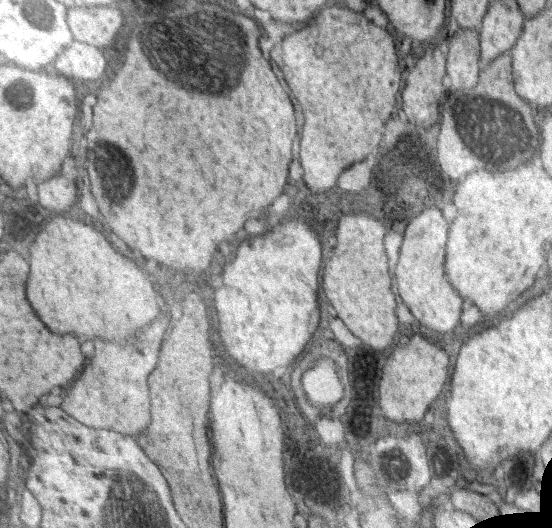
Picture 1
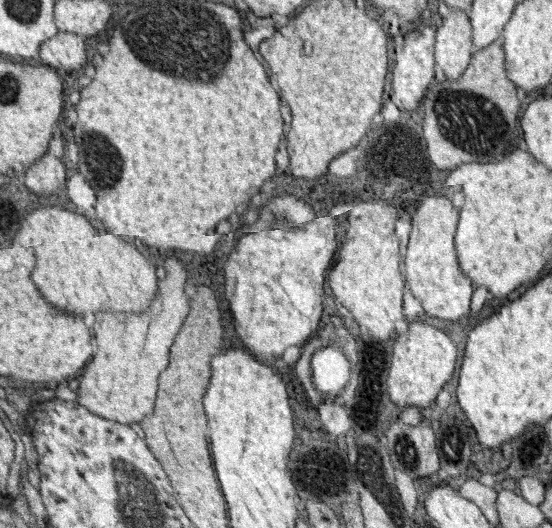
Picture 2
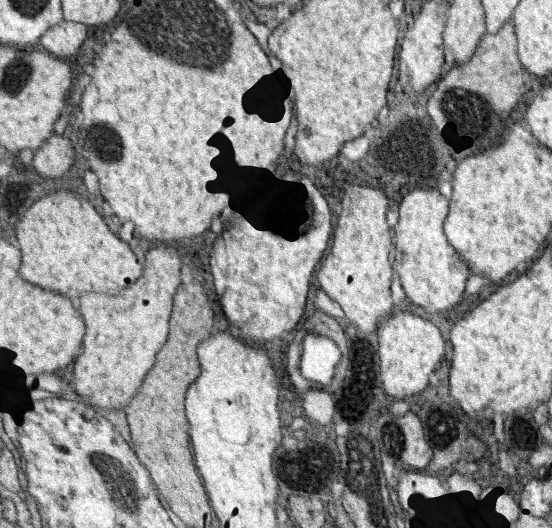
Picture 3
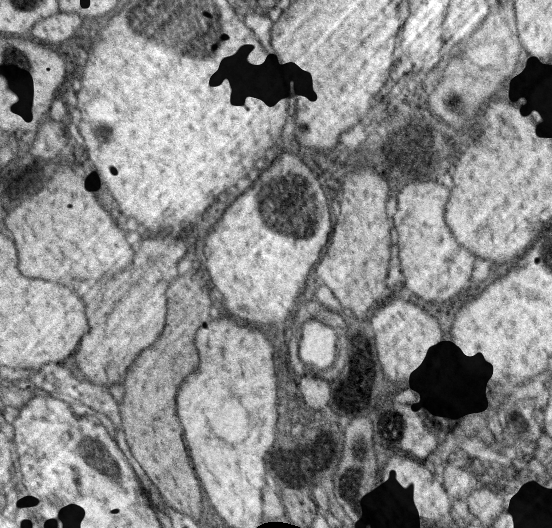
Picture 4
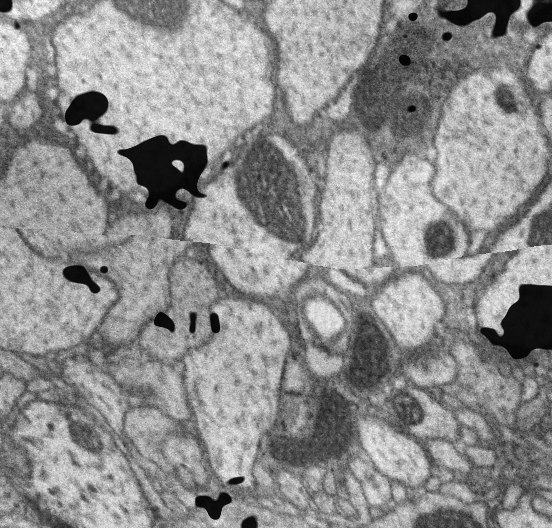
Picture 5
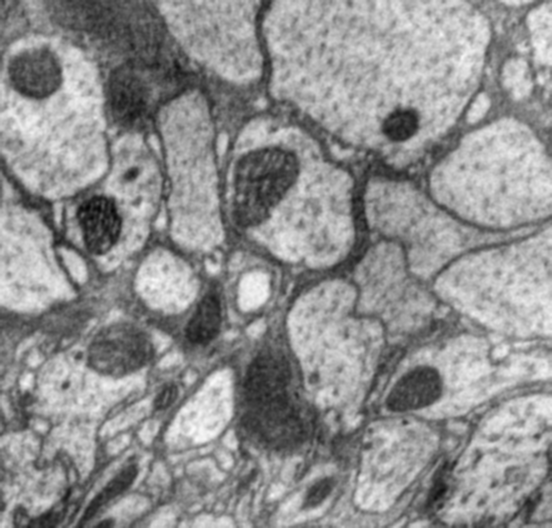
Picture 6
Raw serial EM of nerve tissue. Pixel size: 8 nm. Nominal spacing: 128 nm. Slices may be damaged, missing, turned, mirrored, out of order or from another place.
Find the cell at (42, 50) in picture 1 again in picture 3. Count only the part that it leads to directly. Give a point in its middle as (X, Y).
(15, 0)

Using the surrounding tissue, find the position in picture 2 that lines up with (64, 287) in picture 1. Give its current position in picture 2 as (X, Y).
(74, 286)

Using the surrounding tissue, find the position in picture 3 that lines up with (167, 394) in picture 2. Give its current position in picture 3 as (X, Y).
(157, 395)

